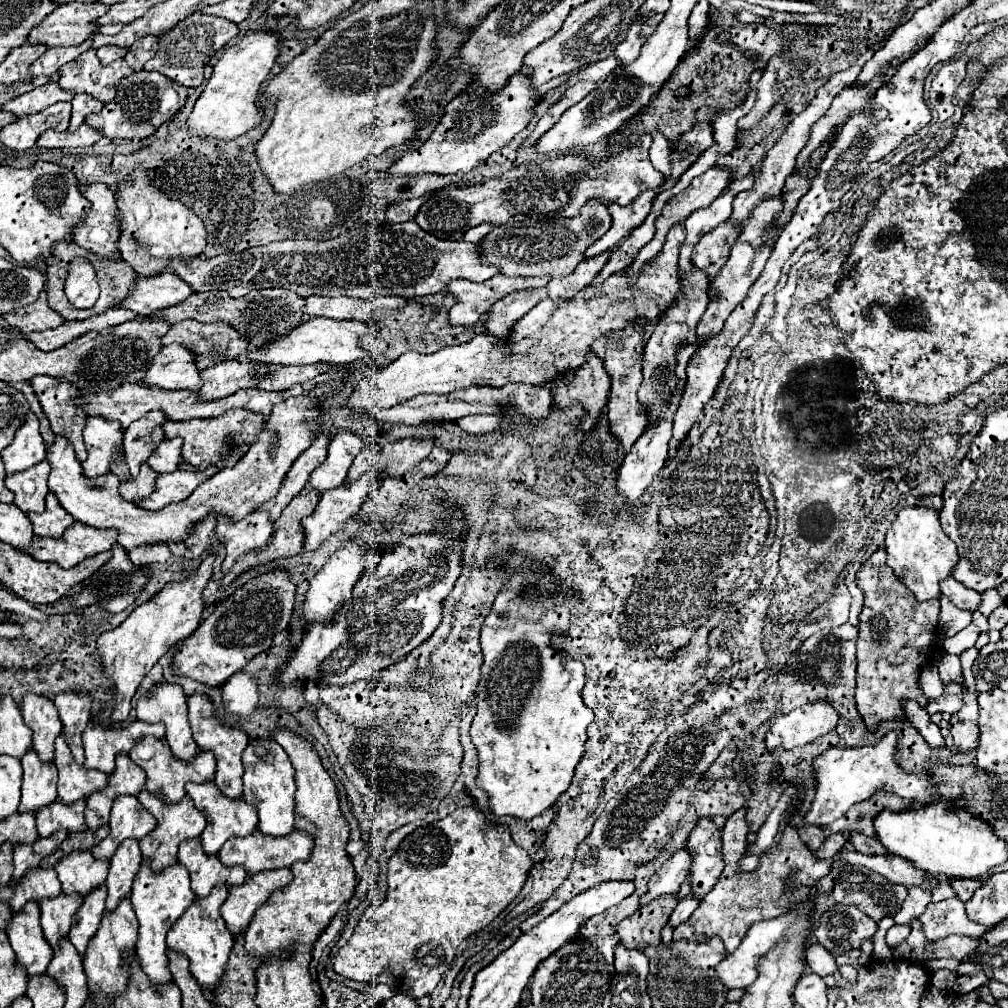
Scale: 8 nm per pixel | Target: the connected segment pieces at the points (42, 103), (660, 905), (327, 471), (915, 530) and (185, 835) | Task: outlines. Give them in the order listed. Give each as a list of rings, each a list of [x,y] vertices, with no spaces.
[[[48,82],[44,86],[38,86],[38,88],[22,94],[22,96],[6,102],[2,106],[2,110],[12,112],[14,116],[22,118],[22,116],[30,116],[30,114],[42,112],[42,110],[46,110],[54,102],[60,102],[60,100],[70,102],[72,98],[74,98],[72,92],[64,92],[56,82]]]
[[[672,894],[640,908],[638,912],[634,912],[632,916],[628,916],[618,924],[616,936],[626,948],[642,950],[646,946],[660,944],[660,930],[666,926],[674,906],[676,898]]]
[[[340,432],[332,438],[326,460],[310,474],[304,490],[314,490],[320,496],[332,488],[338,488],[346,480],[346,472],[352,460],[358,456],[362,440],[350,432]]]
[[[908,506],[898,512],[898,518],[886,532],[886,554],[890,568],[904,582],[904,586],[914,592],[918,602],[932,600],[940,596],[940,582],[952,576],[958,564],[958,552],[954,542],[942,532],[938,522],[938,512],[924,506]]]
[[[142,790],[138,794],[138,800],[142,802],[142,806],[158,820],[158,826],[154,832],[150,832],[142,842],[140,842],[140,850],[142,850],[142,856],[150,860],[150,868],[154,872],[162,872],[166,870],[168,866],[174,866],[178,862],[176,858],[176,852],[178,852],[178,846],[186,840],[198,840],[200,834],[204,832],[206,828],[206,818],[196,810],[196,806],[192,804],[192,800],[186,796],[182,798],[178,804],[164,804],[160,798],[152,796],[148,790]]]

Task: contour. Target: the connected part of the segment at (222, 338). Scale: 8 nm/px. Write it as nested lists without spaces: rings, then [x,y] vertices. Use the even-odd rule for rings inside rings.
[[[184,320],[170,326],[168,334],[162,338],[164,344],[180,344],[194,352],[198,370],[214,366],[218,360],[230,360],[244,354],[248,340],[238,334],[226,322],[200,324],[196,320]]]

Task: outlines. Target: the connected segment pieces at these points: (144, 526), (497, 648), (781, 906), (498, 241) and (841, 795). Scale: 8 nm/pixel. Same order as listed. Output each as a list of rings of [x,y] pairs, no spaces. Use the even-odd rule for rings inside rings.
[[[334,380],[324,386],[316,386],[310,394],[288,398],[282,404],[276,404],[272,408],[270,420],[264,424],[264,430],[260,432],[262,436],[258,436],[258,442],[248,450],[248,454],[236,466],[220,470],[210,480],[206,480],[198,490],[194,490],[186,500],[168,504],[166,508],[146,510],[146,508],[138,508],[134,502],[126,502],[118,494],[118,476],[112,472],[94,482],[86,480],[82,476],[82,466],[74,454],[72,444],[62,436],[54,438],[54,444],[46,456],[46,460],[52,466],[52,472],[48,476],[48,488],[52,494],[56,494],[62,508],[70,516],[74,516],[74,520],[94,526],[94,528],[116,528],[120,532],[118,544],[122,544],[128,552],[140,546],[152,546],[158,542],[162,544],[184,542],[192,534],[192,528],[210,514],[228,516],[230,520],[242,520],[256,506],[270,500],[278,492],[280,482],[286,476],[292,462],[314,440],[314,424],[310,422],[316,420],[318,416],[316,412],[318,396],[340,390],[340,388],[342,388],[340,380]],[[274,436],[278,436],[278,448],[270,450]],[[96,486],[100,486],[100,490],[96,490]]]
[[[514,574],[498,592],[490,616],[484,620],[480,646],[484,654],[482,678],[476,688],[478,712],[470,726],[470,738],[478,752],[480,788],[488,794],[488,806],[496,816],[514,816],[530,822],[548,810],[560,794],[564,794],[580,762],[586,742],[586,728],[594,720],[594,712],[582,702],[580,690],[584,686],[584,668],[566,654],[558,654],[550,646],[550,632],[564,632],[568,628],[568,606],[554,600],[524,600],[520,590],[536,580],[536,574]]]
[[[744,810],[734,812],[722,828],[724,870],[714,888],[700,900],[696,912],[684,924],[674,928],[674,940],[706,942],[712,936],[720,936],[726,950],[734,952],[754,922],[782,916],[794,904],[806,902],[818,880],[832,868],[832,860],[818,860],[814,852],[810,852],[808,846],[798,838],[796,828],[786,826],[778,846],[762,856],[762,866],[758,866],[754,872],[738,872],[738,858],[742,858],[746,852],[746,834],[748,826]]]
[[[590,200],[582,214],[576,218],[554,218],[540,220],[536,224],[500,224],[484,236],[478,244],[482,258],[494,264],[506,276],[568,276],[578,262],[582,262],[584,250],[606,234],[610,228],[610,214],[606,206],[598,200]]]
[[[888,732],[878,744],[862,746],[862,748],[830,748],[822,752],[814,760],[814,778],[816,778],[816,794],[814,800],[804,814],[804,824],[826,826],[832,820],[840,818],[852,804],[870,798],[876,790],[894,792],[906,800],[930,802],[938,794],[938,786],[930,778],[918,778],[914,774],[902,772],[896,762],[896,732]]]

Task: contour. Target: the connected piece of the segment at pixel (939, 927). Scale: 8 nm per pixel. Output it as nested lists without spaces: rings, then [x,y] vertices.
[[[958,898],[942,900],[938,904],[930,902],[926,912],[918,920],[928,940],[940,940],[942,936],[948,934],[966,934],[966,936],[980,938],[982,934],[988,932],[988,928],[984,928],[982,924],[968,920],[964,902]]]

